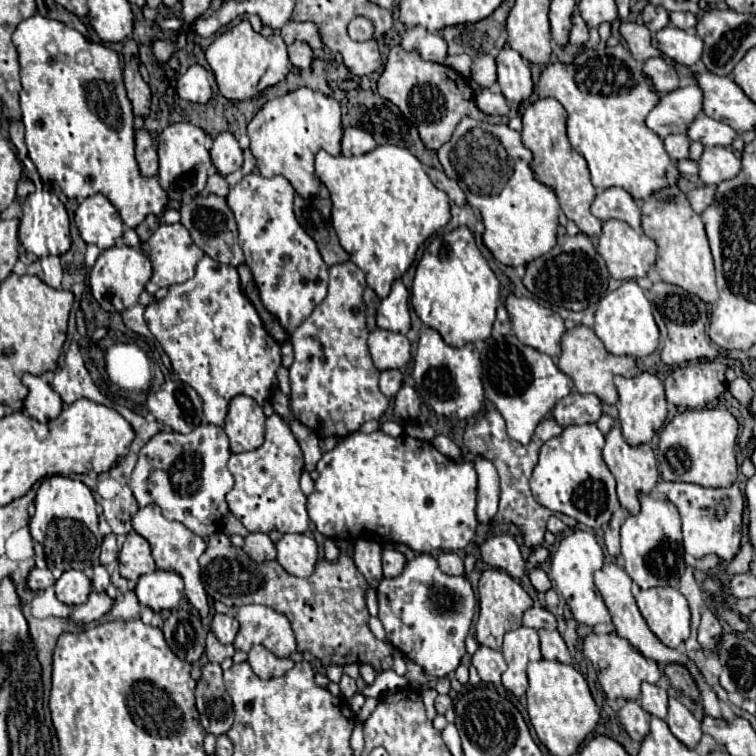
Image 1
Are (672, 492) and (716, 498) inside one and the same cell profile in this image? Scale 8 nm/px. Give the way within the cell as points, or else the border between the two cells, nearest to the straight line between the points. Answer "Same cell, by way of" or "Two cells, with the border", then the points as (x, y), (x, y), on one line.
Same cell, by way of (680, 486), (715, 503)

